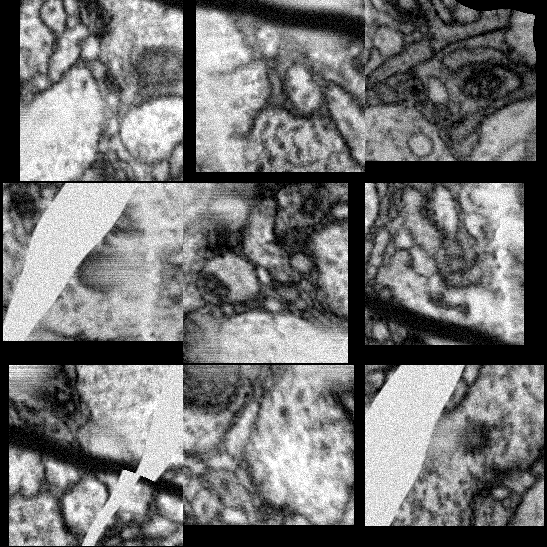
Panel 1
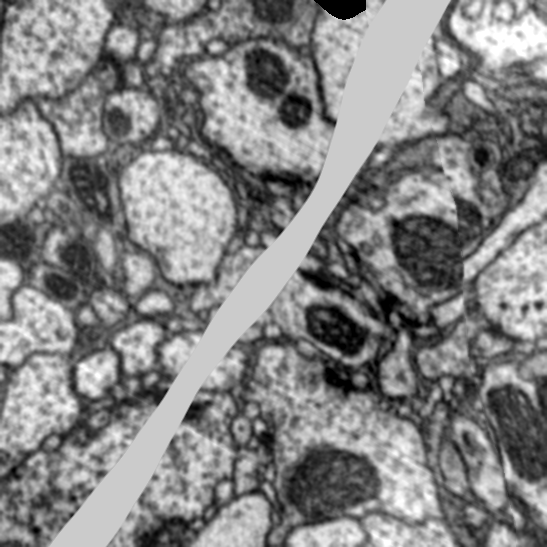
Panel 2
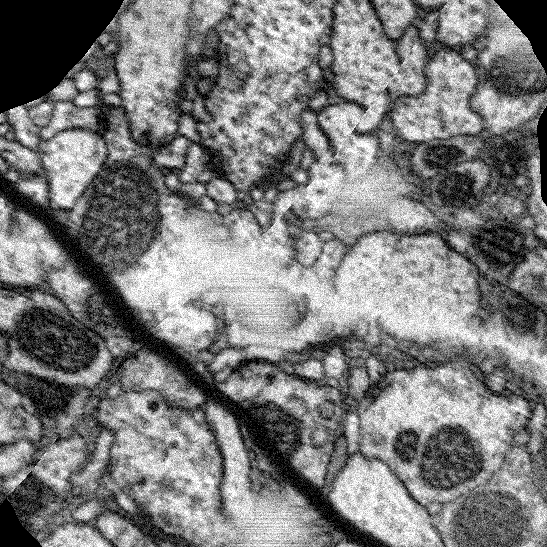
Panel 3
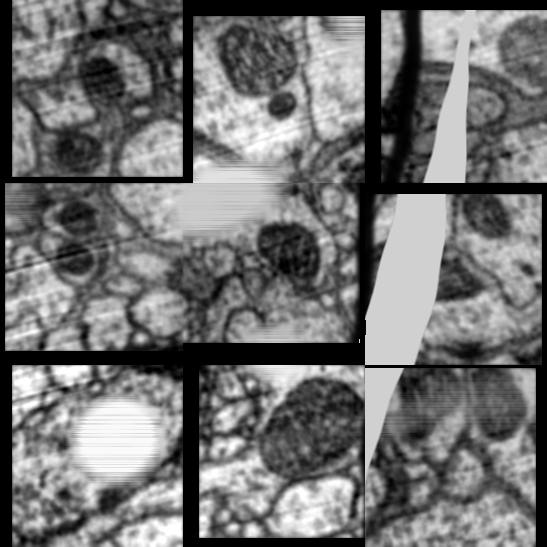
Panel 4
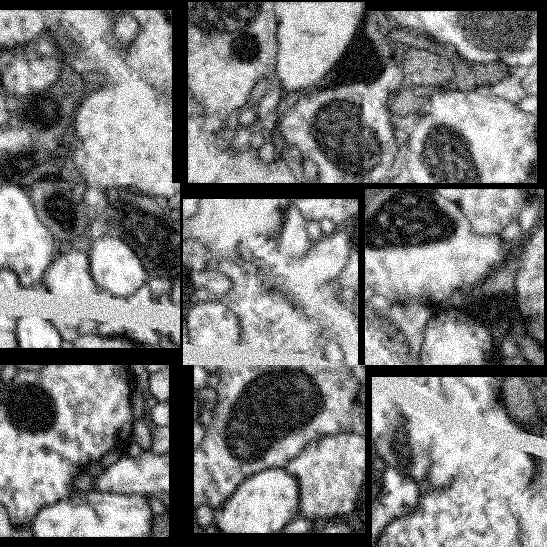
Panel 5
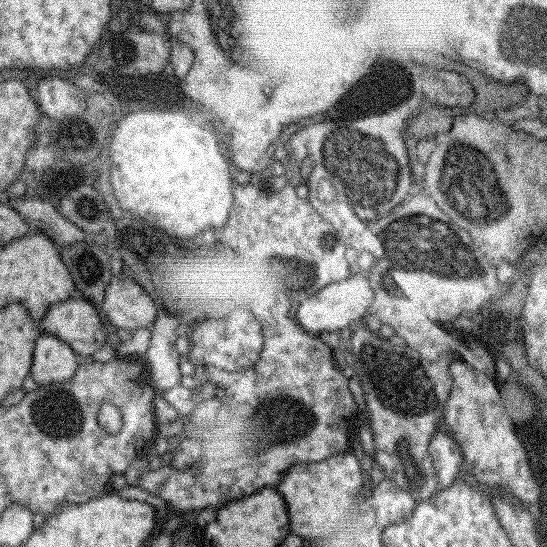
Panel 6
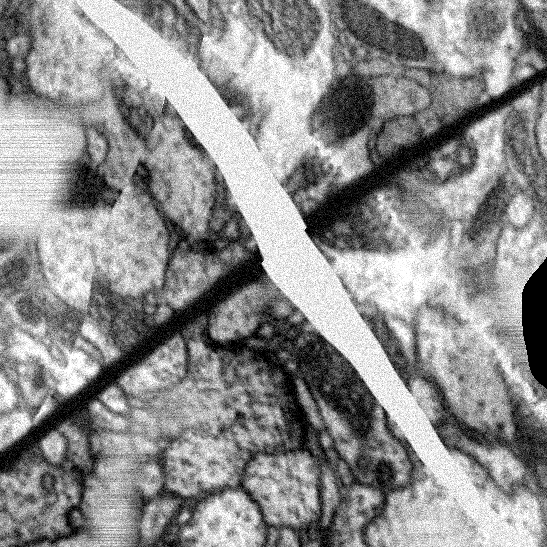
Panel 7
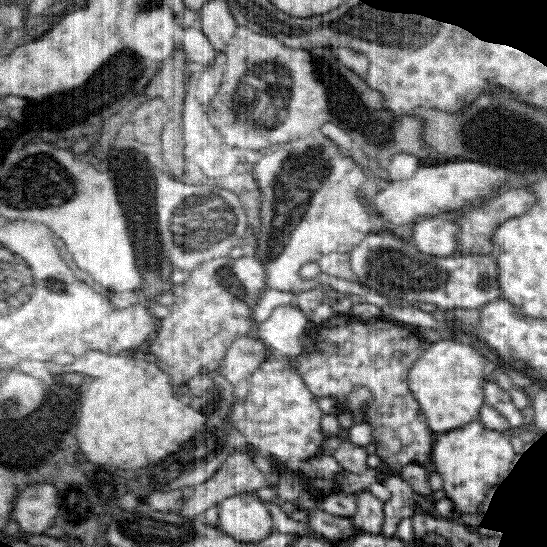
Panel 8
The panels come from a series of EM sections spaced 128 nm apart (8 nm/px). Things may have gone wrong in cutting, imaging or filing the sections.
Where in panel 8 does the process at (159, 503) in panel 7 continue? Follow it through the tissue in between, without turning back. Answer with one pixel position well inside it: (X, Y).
(414, 472)

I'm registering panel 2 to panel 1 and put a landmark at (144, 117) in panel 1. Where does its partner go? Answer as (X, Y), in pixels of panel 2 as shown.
(321, 524)

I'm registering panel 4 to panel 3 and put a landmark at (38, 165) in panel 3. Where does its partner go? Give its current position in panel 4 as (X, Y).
(354, 519)

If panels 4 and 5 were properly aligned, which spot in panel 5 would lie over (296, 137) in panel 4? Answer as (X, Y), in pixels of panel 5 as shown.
(266, 73)

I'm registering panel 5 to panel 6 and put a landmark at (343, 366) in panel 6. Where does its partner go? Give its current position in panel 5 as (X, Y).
(324, 346)

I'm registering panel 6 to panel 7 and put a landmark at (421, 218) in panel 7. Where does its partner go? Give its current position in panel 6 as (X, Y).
(460, 258)

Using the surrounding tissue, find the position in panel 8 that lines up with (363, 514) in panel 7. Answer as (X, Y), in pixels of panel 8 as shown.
(505, 318)

